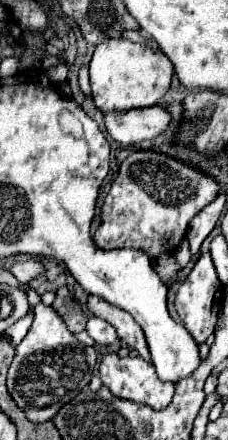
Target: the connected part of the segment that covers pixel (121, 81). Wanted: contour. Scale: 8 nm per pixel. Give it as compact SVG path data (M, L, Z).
M107 39L97 45L89 73L95 107L103 113L123 111L157 105L171 85L173 63L169 61L169 57L165 57L165 53L153 51L145 43L133 43L127 39Z

